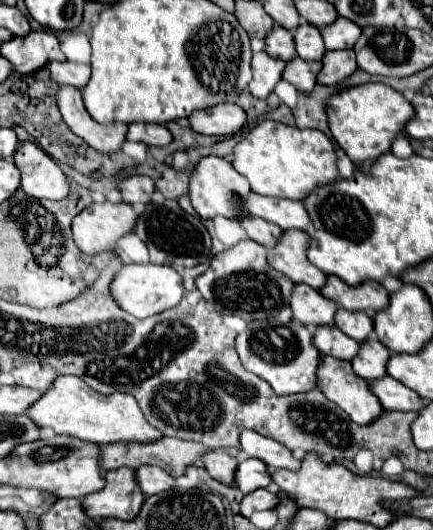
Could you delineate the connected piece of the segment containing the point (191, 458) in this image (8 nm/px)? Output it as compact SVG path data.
M163 438L151 444L111 444L111 446L103 446L101 448L101 464L105 470L117 470L121 466L129 466L129 468L139 468L143 464L151 464L151 466L159 466L165 472L169 472L171 476L179 478L185 474L185 468L197 464L201 460L201 456L209 452L203 444L195 444L195 442L185 442L179 438Z

